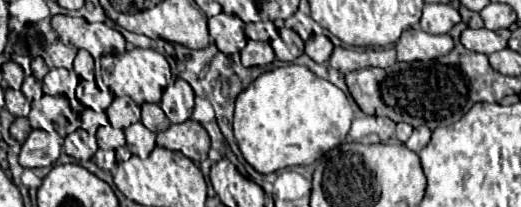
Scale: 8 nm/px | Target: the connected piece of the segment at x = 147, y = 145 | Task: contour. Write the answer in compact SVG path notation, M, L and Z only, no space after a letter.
M141 122L125 128L125 138L126 146L131 150L131 154L139 158L147 158L151 150L155 148L155 132L147 130Z

